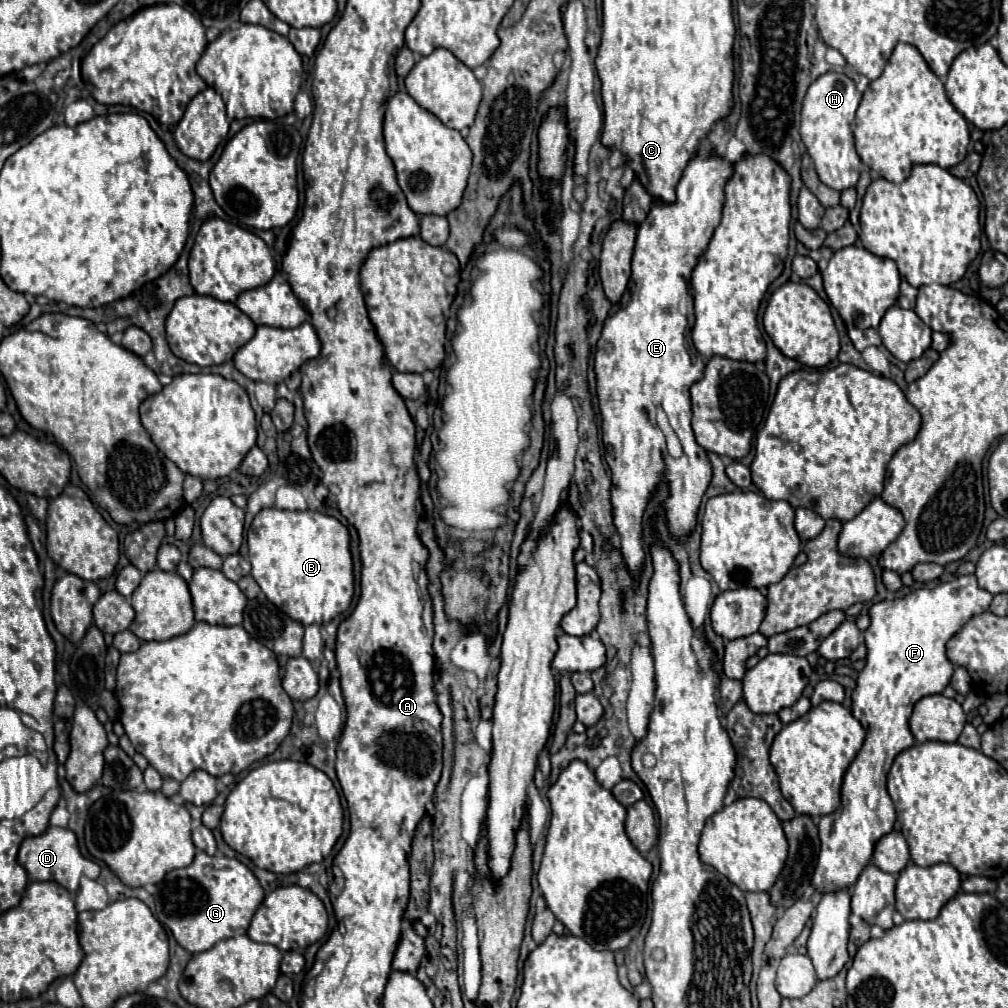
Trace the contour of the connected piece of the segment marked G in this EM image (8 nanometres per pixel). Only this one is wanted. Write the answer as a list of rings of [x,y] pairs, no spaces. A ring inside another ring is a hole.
[[[200,851],[188,867],[166,873],[164,881],[158,883],[154,913],[180,947],[190,953],[202,953],[222,939],[244,935],[248,919],[252,919],[262,899],[264,889],[244,863],[222,855],[210,857]]]

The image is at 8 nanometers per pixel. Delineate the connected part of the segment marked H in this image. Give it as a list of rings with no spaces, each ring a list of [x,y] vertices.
[[[826,73],[818,77],[806,91],[801,109],[800,137],[814,161],[816,173],[824,185],[834,191],[852,189],[860,177],[860,157],[854,149],[852,127],[862,95],[850,77],[842,73]]]

